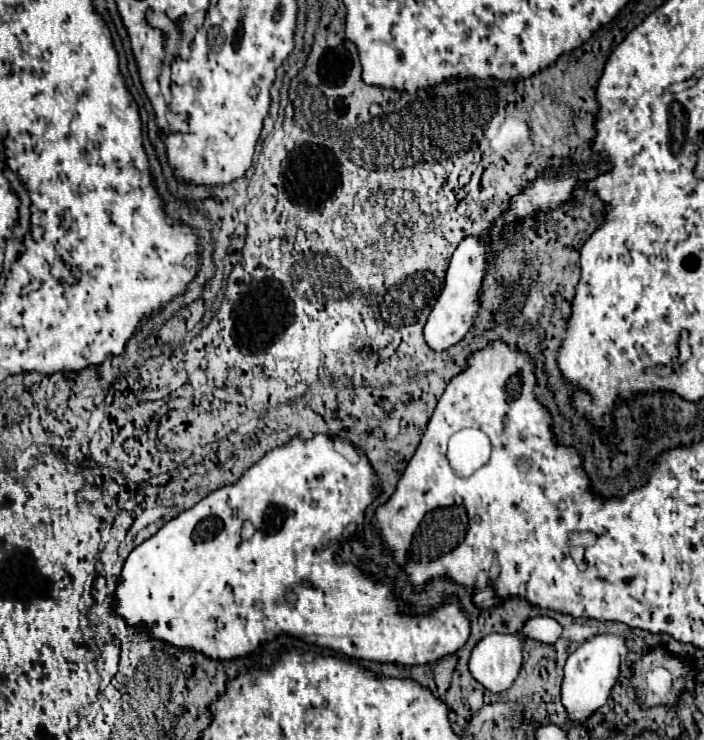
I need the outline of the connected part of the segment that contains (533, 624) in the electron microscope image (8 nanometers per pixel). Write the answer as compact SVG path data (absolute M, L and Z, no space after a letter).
M547 616L529 618L523 624L523 628L519 632L515 632L515 634L489 634L489 636L481 638L475 644L475 648L471 652L471 658L469 658L469 670L471 670L473 678L477 682L481 682L491 692L503 692L505 688L509 688L513 684L513 680L517 678L519 670L521 670L525 640L531 640L531 630L545 626L545 618Z

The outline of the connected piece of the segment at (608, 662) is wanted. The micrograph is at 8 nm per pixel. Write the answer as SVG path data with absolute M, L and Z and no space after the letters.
M599 634L583 642L565 664L565 678L561 686L563 706L567 708L569 720L583 722L599 706L603 706L611 693L611 688L619 676L619 660L623 654L623 638L617 634Z

